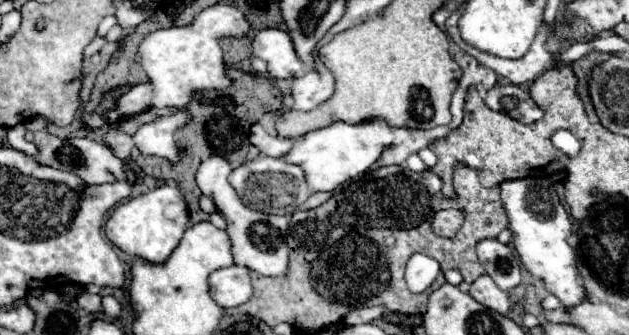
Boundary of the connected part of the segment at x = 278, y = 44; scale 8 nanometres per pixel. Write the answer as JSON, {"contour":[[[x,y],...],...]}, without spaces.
{"contour":[[[261,30],[253,38],[253,56],[267,62],[267,76],[273,80],[299,78],[307,72],[307,66],[297,58],[285,30]]]}

